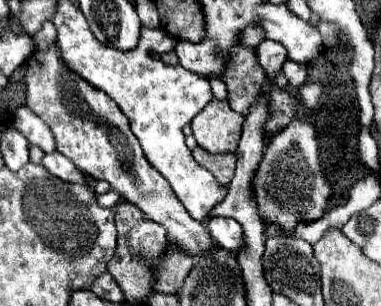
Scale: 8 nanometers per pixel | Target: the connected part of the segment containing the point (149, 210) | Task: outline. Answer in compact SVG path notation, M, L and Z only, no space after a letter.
M52 45L46 53L34 53L30 57L26 85L26 105L46 121L46 125L54 133L58 151L66 155L80 171L92 175L94 179L106 179L112 191L116 191L128 203L136 205L146 215L146 219L164 225L168 231L168 241L174 243L178 251L198 257L208 255L216 249L206 223L192 219L174 195L170 183L166 183L166 179L162 179L162 175L158 175L154 167L150 167L120 107L100 89L90 87L84 79L78 79L78 75L66 71L66 67L62 67L62 61L58 59L56 45Z

